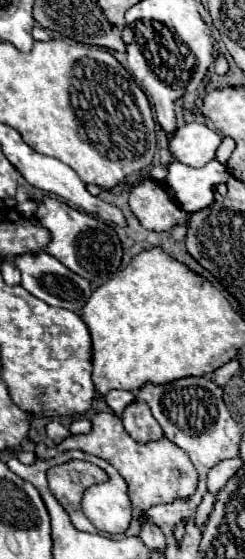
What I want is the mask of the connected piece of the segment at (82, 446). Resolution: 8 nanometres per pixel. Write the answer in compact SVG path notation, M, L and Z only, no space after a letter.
M110 411L94 415L92 425L94 425L92 433L88 433L88 435L70 435L54 448L39 443L36 444L34 452L39 459L48 460L66 449L80 449L84 453L98 455L98 457L106 459L108 463L112 463L118 469L118 473L124 475L124 479L128 483L128 495L132 501L132 523L130 523L128 531L124 533L124 537L138 535L138 517L144 509L174 501L176 497L188 497L190 493L194 493L196 483L198 483L198 473L196 473L188 453L184 449L180 449L178 445L174 445L166 437L160 437L158 441L150 441L150 443L138 443L126 433L122 419Z

